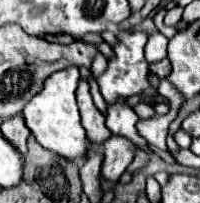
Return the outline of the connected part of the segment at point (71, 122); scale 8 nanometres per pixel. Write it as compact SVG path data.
M67 67L63 71L53 73L43 83L43 91L39 91L23 109L23 117L35 139L49 151L55 151L67 161L73 159L87 159L87 151L91 147L91 141L87 139L87 133L81 125L77 101L75 101L75 89L79 83L79 69Z

